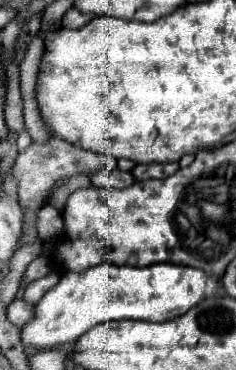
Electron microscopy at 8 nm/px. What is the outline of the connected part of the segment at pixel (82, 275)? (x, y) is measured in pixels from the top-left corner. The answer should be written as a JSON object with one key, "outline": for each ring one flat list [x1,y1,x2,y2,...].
{"outline":[[102,262,84,272,66,272,60,282,50,288,36,304,34,318,28,320,20,330,20,338,24,346,50,350,78,340,90,328,110,320,174,320,206,296,220,296,220,278,206,276,196,268,176,264,152,264,146,268,134,268]]}

